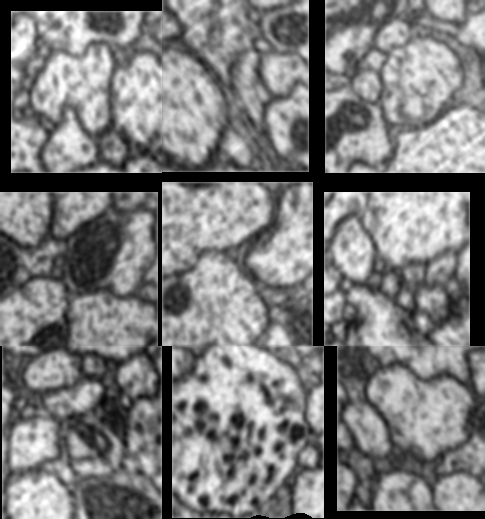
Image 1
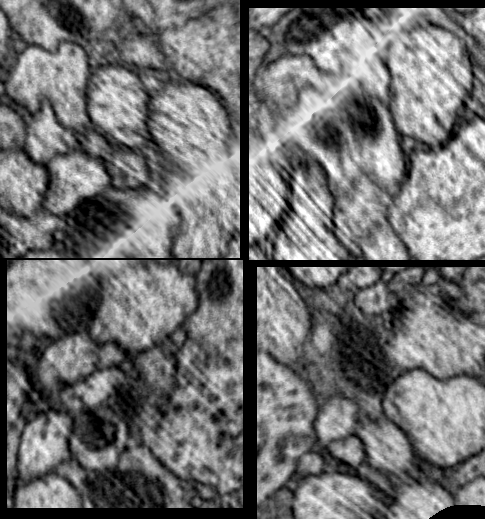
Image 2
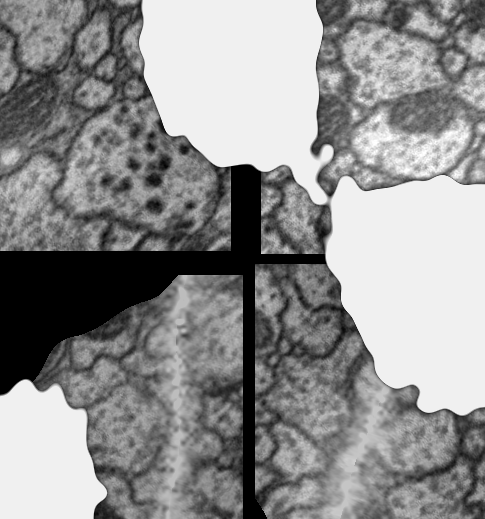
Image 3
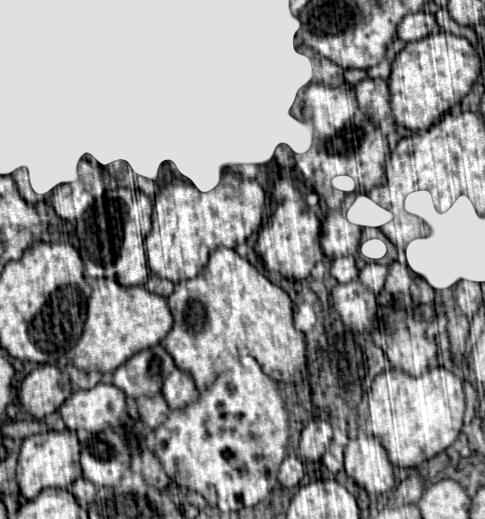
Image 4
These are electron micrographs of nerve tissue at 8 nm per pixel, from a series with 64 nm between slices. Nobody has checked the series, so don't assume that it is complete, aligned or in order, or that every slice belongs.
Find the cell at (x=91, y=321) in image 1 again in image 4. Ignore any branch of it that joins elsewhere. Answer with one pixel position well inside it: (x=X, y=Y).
(x=122, y=321)

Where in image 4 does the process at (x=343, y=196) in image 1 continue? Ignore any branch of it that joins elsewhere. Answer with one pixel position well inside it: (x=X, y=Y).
(x=341, y=233)

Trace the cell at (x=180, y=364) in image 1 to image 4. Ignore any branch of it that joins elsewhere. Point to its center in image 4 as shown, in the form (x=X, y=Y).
(x=179, y=391)

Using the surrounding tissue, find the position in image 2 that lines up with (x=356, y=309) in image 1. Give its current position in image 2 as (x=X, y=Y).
(x=399, y=297)

